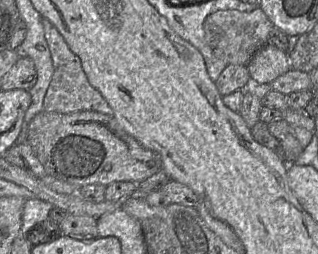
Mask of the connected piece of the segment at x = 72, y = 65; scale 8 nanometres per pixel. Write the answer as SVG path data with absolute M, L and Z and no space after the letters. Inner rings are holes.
M43 18L42 24L53 63L53 75L44 97L43 111L59 114L94 111L113 116L113 110L107 101L88 82L80 58L70 50L63 36L49 20Z

